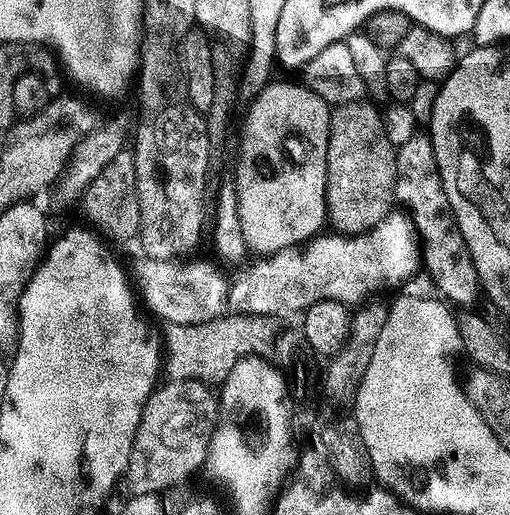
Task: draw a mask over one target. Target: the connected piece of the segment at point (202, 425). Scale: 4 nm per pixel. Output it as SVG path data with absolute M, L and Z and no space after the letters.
M169 379L153 391L144 408L142 423L134 439L134 451L123 476L129 494L160 493L183 485L199 474L209 460L212 436L220 422L220 403L217 394L211 392L213 390L200 381Z

